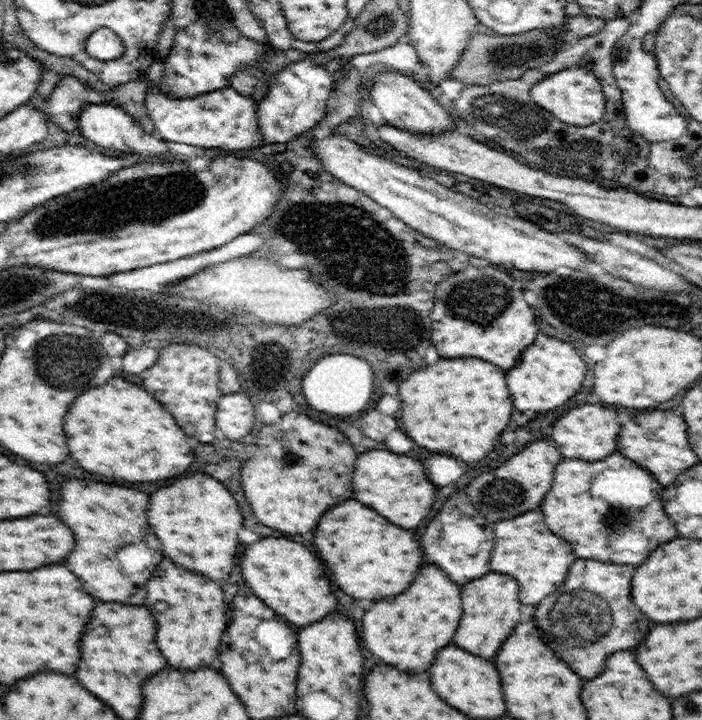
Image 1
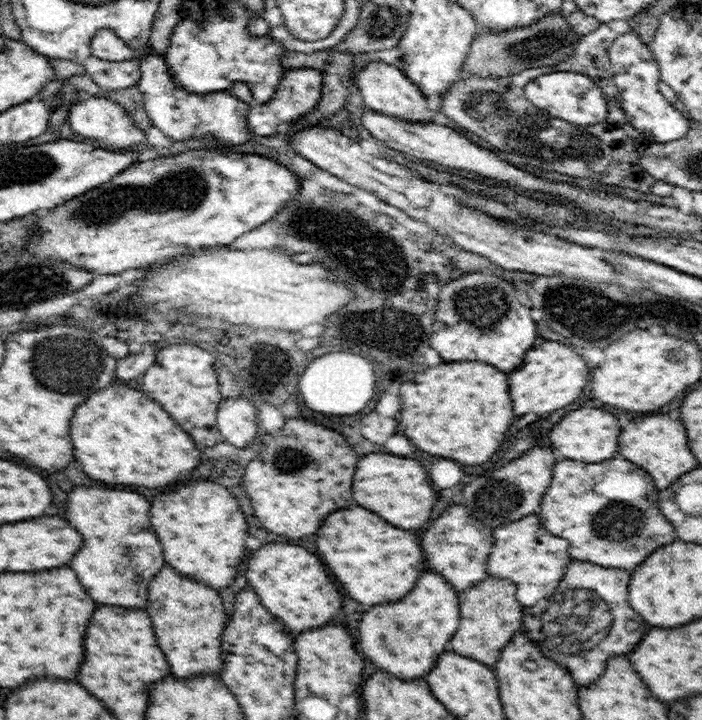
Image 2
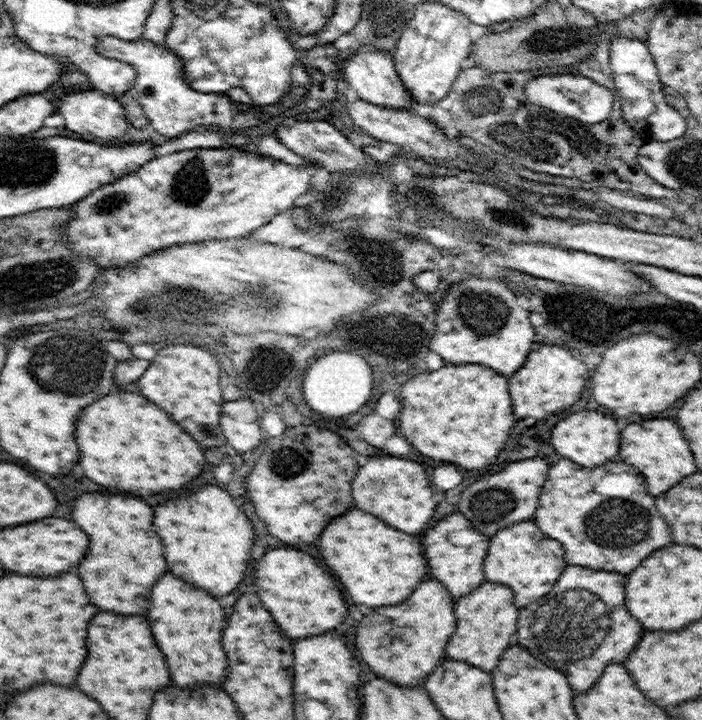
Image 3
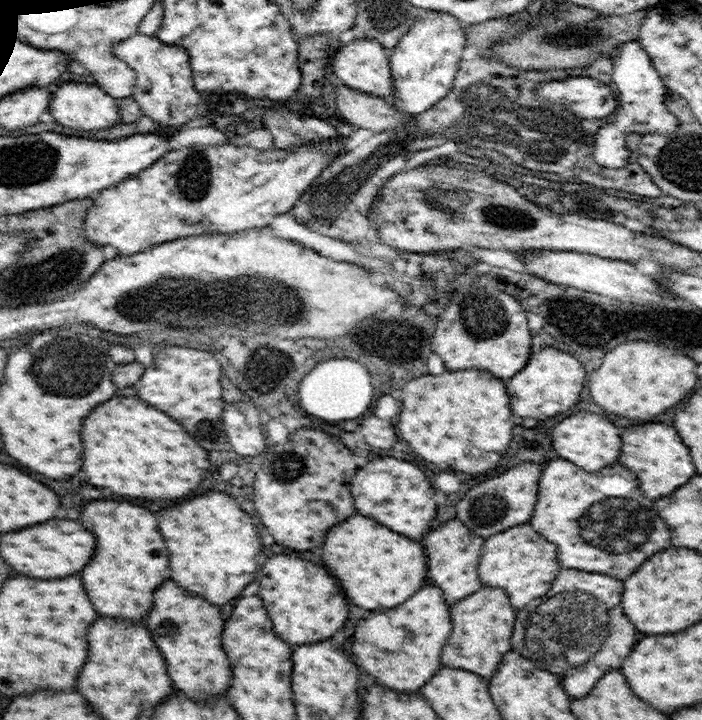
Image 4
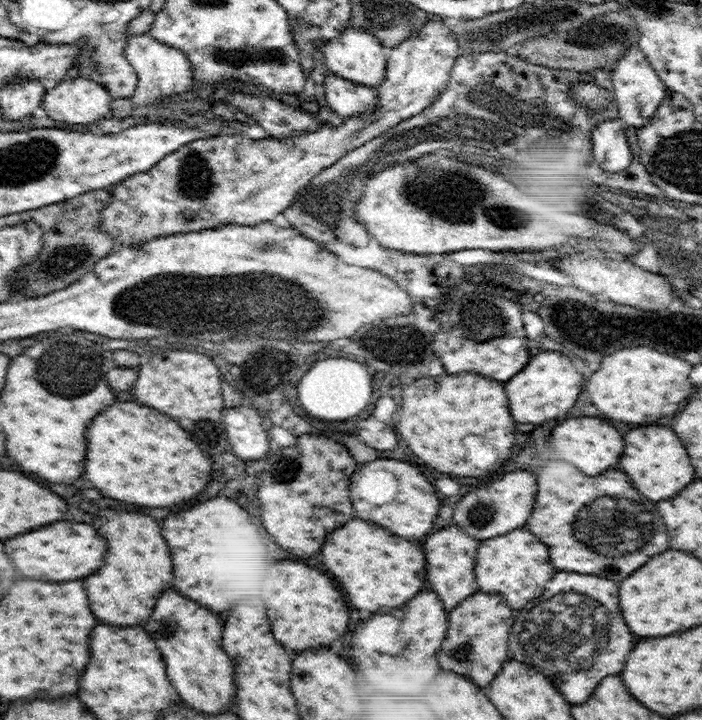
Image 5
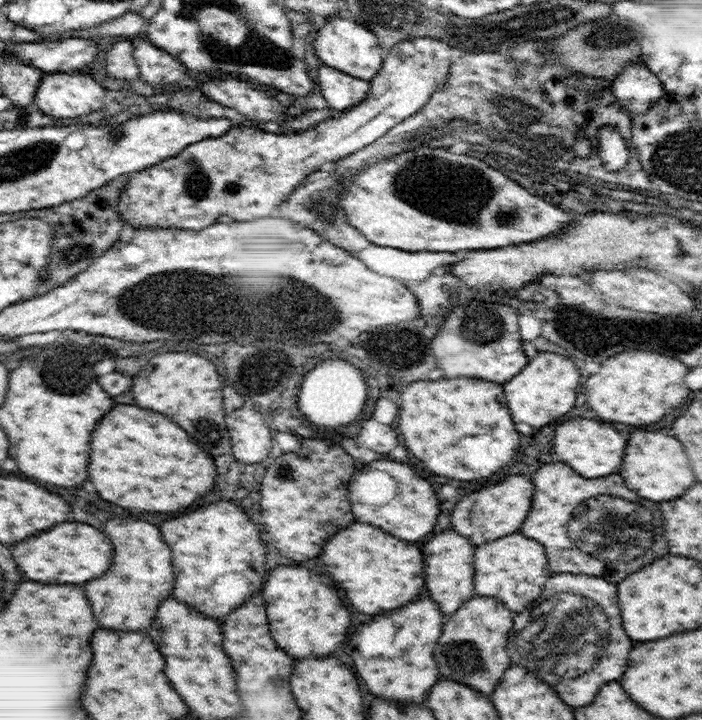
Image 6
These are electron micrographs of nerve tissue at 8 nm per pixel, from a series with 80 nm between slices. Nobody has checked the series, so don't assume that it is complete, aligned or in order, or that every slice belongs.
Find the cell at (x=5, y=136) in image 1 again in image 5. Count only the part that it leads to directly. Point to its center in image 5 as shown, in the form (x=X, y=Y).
(x=19, y=100)

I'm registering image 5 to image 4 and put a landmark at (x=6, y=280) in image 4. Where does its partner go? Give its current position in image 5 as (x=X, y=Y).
(x=6, y=280)

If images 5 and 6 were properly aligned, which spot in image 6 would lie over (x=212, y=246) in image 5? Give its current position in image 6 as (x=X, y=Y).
(x=212, y=246)

